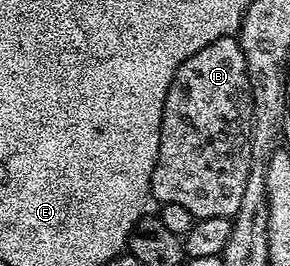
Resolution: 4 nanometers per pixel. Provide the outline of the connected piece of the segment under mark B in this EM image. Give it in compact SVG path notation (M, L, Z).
M234 36L213 39L213 43L209 43L209 47L201 47L197 55L189 55L189 59L175 69L169 83L159 128L157 163L151 176L152 198L159 205L178 203L196 219L213 216L234 218L241 207L251 170L252 124L253 95L245 55Z

